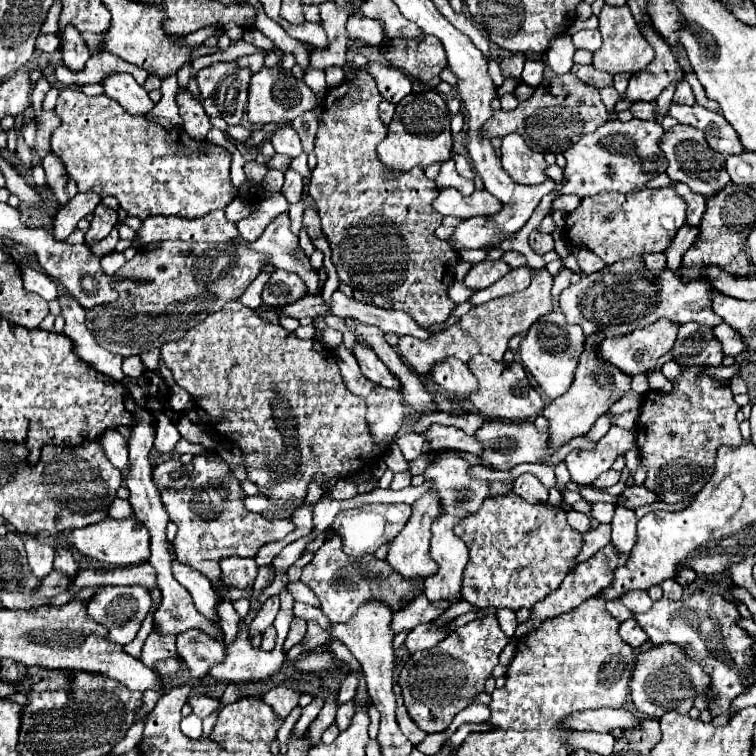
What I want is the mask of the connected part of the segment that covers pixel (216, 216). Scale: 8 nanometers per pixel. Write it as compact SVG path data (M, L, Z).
M219 210L199 220L183 220L179 216L151 216L143 220L135 238L141 244L151 244L159 240L229 242L237 236L237 226L225 218L223 210Z

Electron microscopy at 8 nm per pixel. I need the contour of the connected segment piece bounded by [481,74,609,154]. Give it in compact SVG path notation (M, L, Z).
M551 76L551 86L539 84L531 100L521 102L515 110L505 112L497 110L493 116L481 126L481 136L491 140L495 136L503 138L507 134L521 134L527 144L541 154L563 154L571 144L583 138L589 132L595 132L609 120L609 110L601 102L601 96L595 86L583 84L577 76Z

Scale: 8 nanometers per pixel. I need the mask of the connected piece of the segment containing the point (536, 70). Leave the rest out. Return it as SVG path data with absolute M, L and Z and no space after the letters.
M527 60L521 78L523 78L525 84L535 88L543 80L543 70L545 70L545 62L543 60Z

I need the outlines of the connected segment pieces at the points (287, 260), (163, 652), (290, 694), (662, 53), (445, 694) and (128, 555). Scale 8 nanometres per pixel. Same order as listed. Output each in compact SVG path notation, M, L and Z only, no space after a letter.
M289 212L279 214L269 226L267 230L259 236L259 240L249 244L253 250L257 252L267 252L271 256L271 264L275 268L287 270L287 272L299 272L299 276L303 276L303 282L309 288L309 294L317 292L317 284L319 284L319 276L317 272L311 270L309 258L307 256L293 256L295 250L299 248L297 236L291 232L291 220L289 220Z
M153 628L145 640L145 646L141 652L141 662L147 664L149 668L153 668L153 664L157 660L177 658L179 654L175 648L175 640L177 640L177 636L163 636L163 634L159 634L157 628Z
M277 686L263 696L263 702L267 702L281 720L285 720L289 716L289 712L299 706L299 696L301 696L299 690L293 690L287 686Z
M641 28L643 36L649 40L649 44L655 50L655 60L639 74L633 74L629 78L629 86L625 92L625 98L631 102L637 100L655 100L669 84L683 82L683 70L677 64L669 44L653 30L653 28Z
M489 614L489 616L483 616L483 618L477 618L477 620L469 622L465 626L455 628L435 648L411 654L409 660L405 662L401 674L399 674L399 686L403 688L403 700L405 700L407 712L413 718L413 722L421 730L425 730L429 734L447 730L449 724L451 724L451 720L455 718L455 714L461 712L463 708L467 708L473 702L473 696L477 696L477 694L481 694L485 690L485 680L493 676L493 668L499 664L499 654L507 646L507 642L509 642L509 638L499 628L497 616Z
M107 518L99 524L91 524L87 528L73 530L73 546L79 552L83 552L85 556L107 562L111 566L133 566L139 562L147 562L151 556L149 532L147 532L145 524L137 518L123 518L123 520Z

